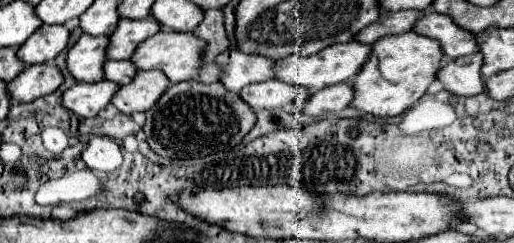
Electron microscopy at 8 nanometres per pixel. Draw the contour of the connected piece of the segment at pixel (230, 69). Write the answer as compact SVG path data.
M238 48L222 52L216 58L216 62L224 70L222 84L230 92L240 92L248 84L266 82L274 78L272 76L272 64L276 64L274 60L268 60L256 54L246 54L246 52L240 52Z

